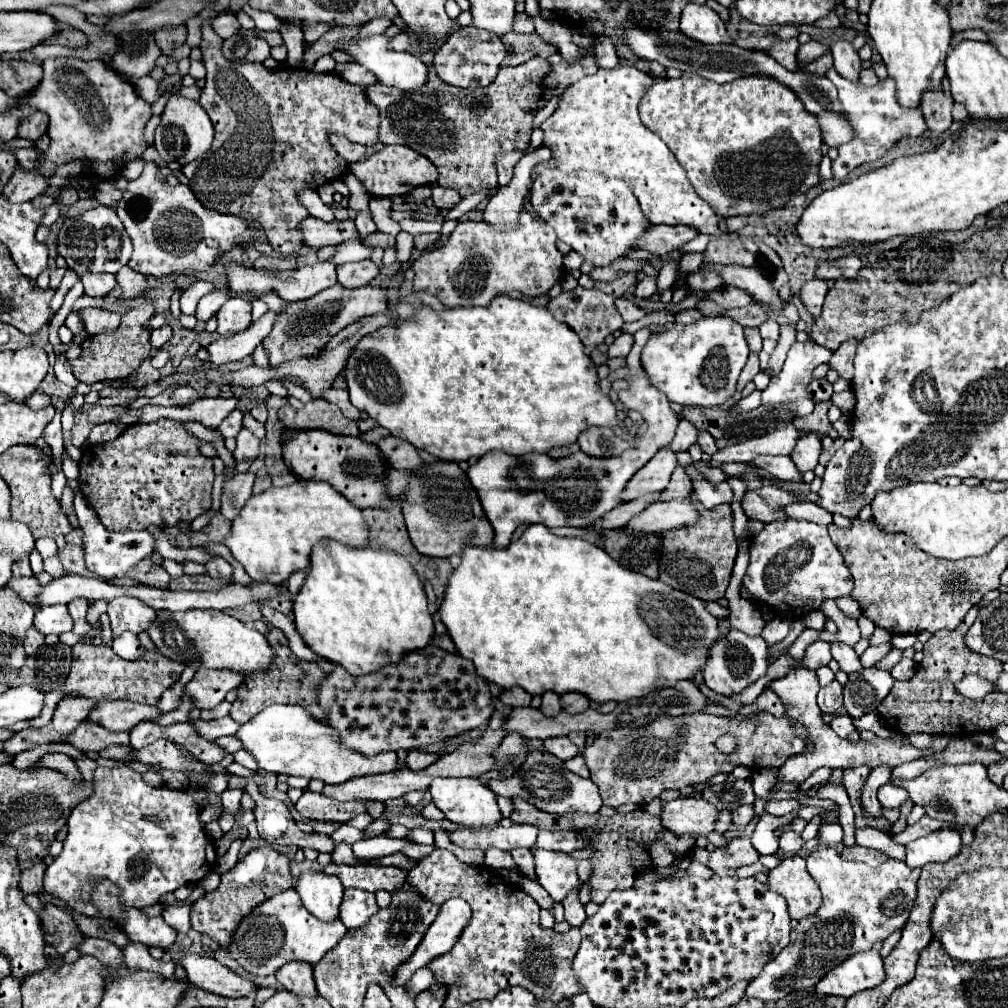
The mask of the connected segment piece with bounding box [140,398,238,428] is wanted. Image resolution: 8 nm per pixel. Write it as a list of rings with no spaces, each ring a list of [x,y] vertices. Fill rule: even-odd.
[[[200,398],[186,406],[144,406],[142,408],[142,422],[152,422],[158,418],[172,418],[180,422],[198,422],[206,428],[218,428],[222,420],[234,410],[238,404],[236,398]]]

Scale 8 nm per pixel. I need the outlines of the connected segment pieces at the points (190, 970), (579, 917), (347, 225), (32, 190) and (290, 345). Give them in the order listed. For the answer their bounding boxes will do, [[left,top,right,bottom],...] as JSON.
[[180,954,260,998],[562,892,586,926],[300,216,356,248],[2,172,48,202],[264,284,388,366]]

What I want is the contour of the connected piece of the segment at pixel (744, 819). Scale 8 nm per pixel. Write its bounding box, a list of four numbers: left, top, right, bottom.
[732,806,754,828]

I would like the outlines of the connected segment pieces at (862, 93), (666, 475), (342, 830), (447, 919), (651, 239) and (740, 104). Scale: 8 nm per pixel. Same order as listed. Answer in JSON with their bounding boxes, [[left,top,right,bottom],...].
[[826,68,928,180],[620,448,678,502],[330,824,364,844],[394,898,470,986],[640,226,698,258],[638,72,820,218]]

